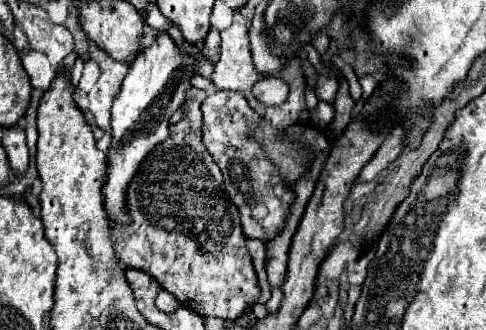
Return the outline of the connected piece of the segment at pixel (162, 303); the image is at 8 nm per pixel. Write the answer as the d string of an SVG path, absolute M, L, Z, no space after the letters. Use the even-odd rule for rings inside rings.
M163 289L157 293L155 305L157 305L157 309L161 309L161 311L165 311L165 313L173 313L173 311L179 307L177 299L175 299L171 293L165 293Z

